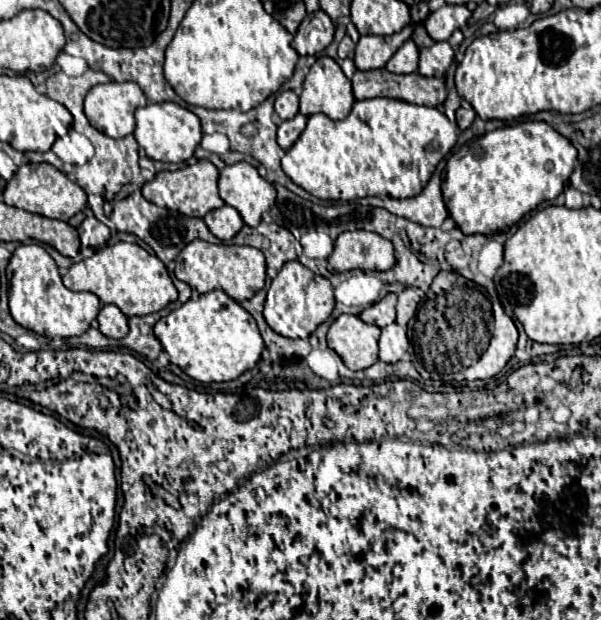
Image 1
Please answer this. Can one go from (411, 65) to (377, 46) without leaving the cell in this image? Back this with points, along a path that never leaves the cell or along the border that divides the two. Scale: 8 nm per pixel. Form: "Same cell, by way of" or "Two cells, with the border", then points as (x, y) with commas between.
Two cells, with the border (385, 68), (387, 61), (397, 52), (397, 49), (407, 39), (411, 38)

